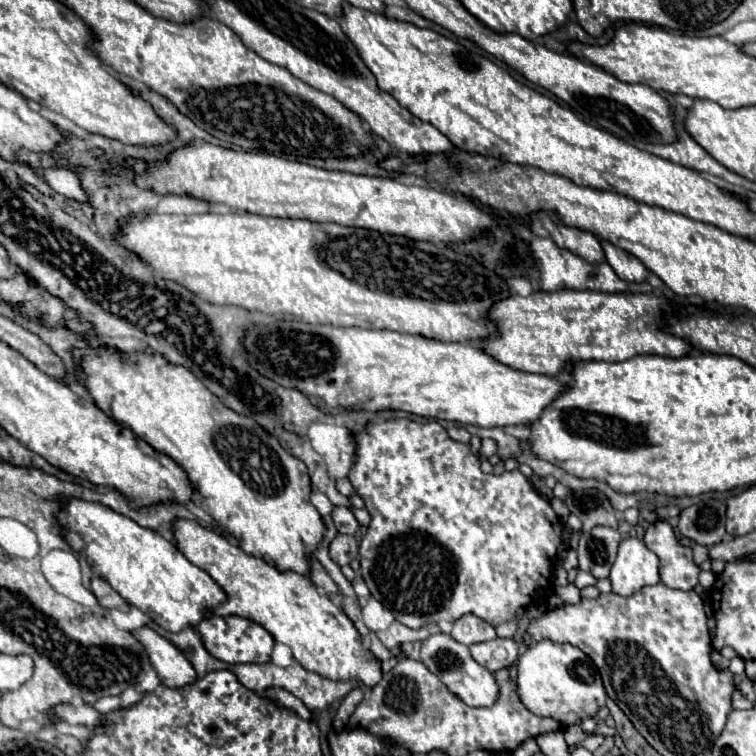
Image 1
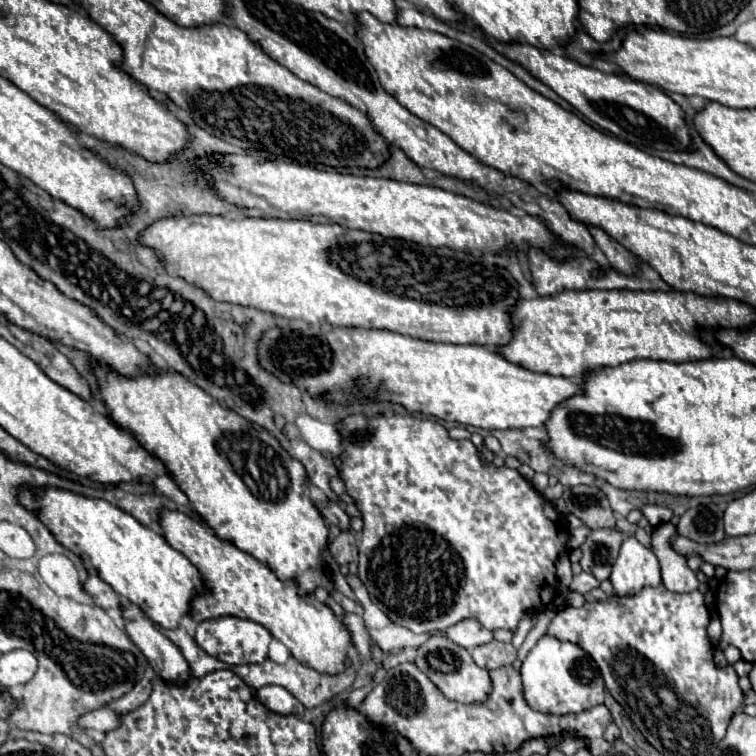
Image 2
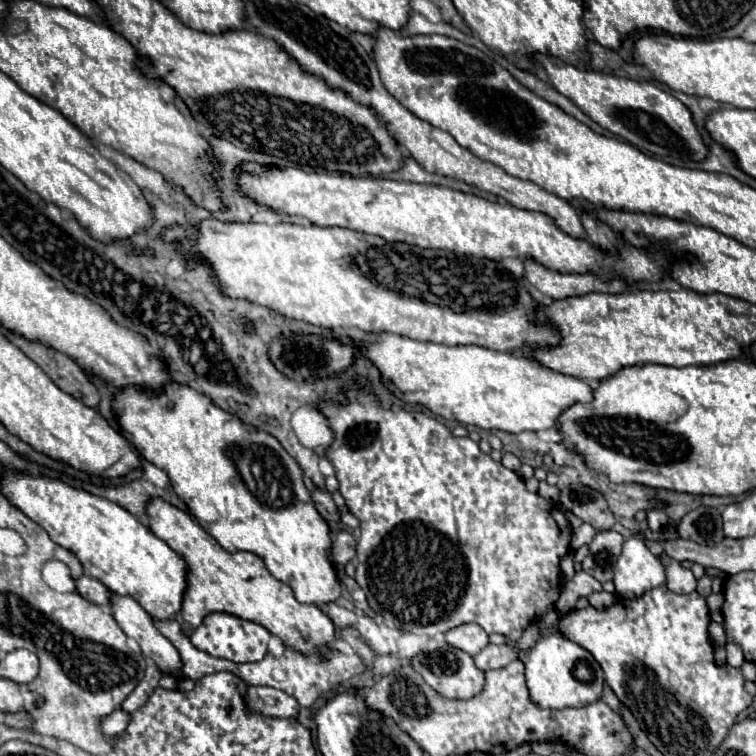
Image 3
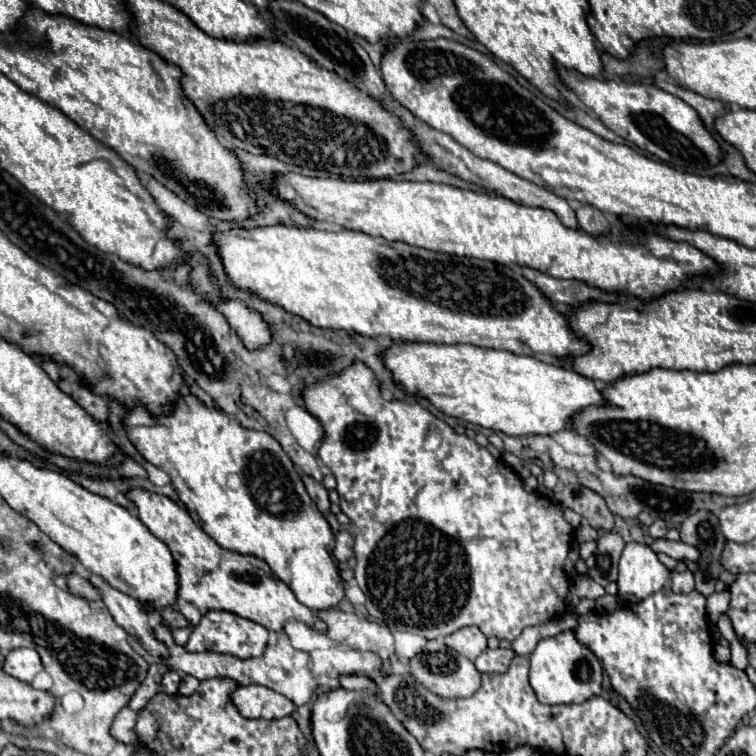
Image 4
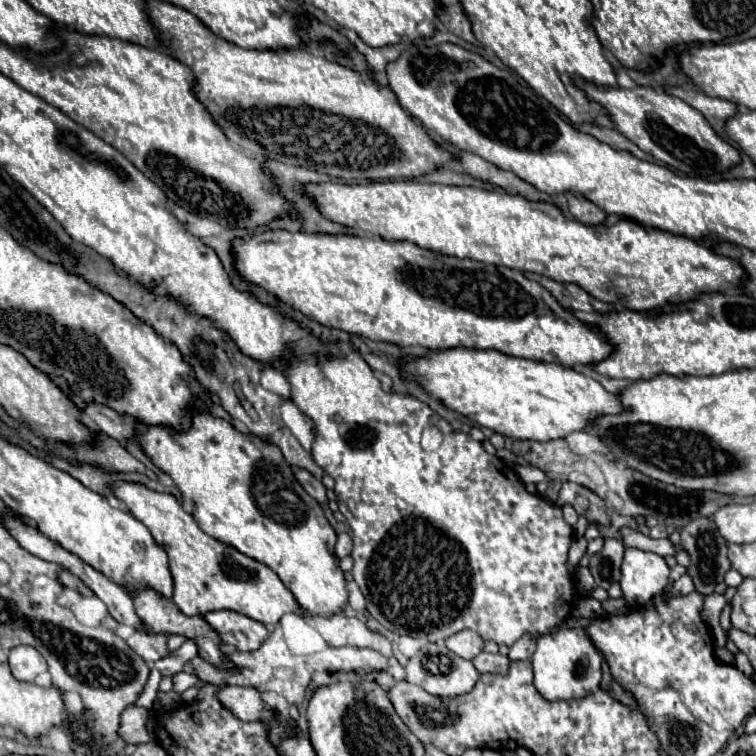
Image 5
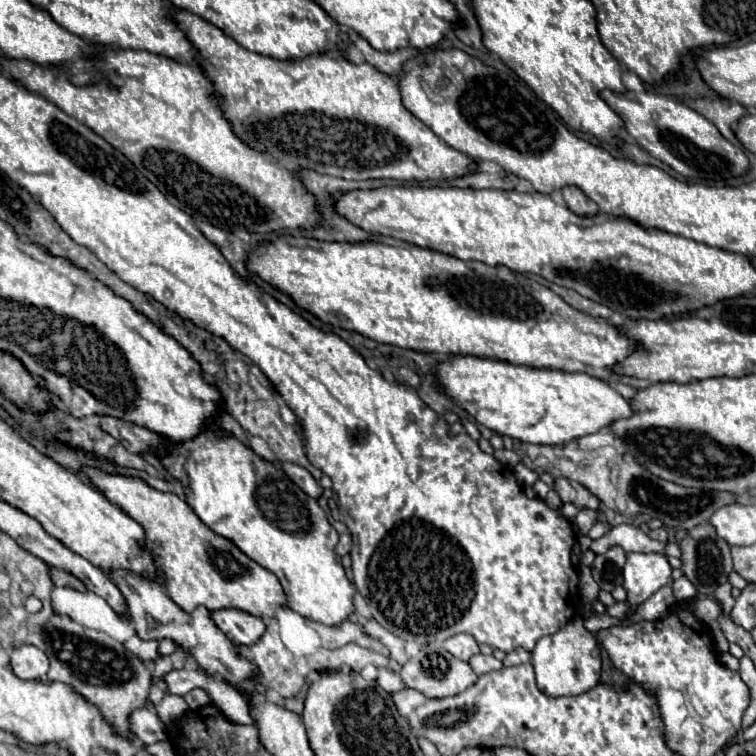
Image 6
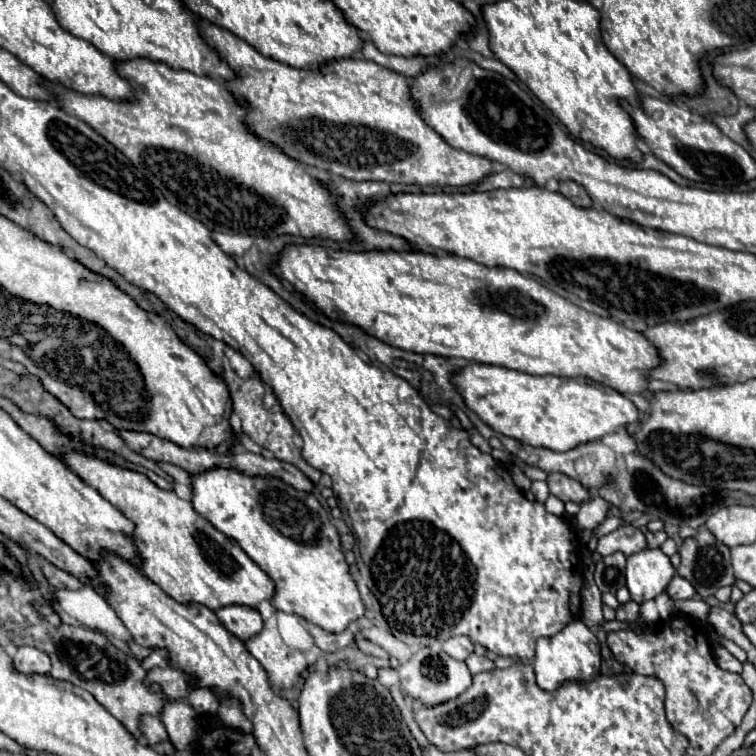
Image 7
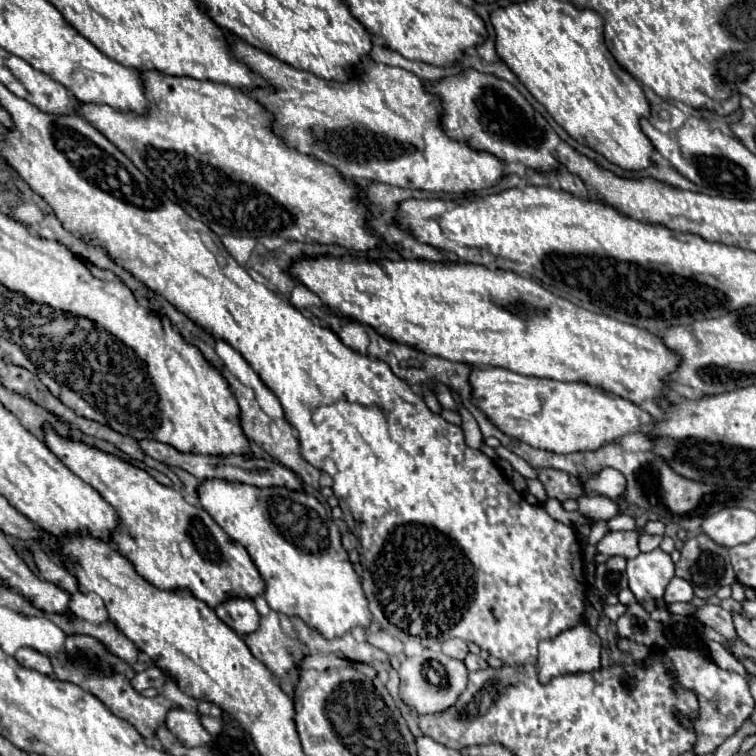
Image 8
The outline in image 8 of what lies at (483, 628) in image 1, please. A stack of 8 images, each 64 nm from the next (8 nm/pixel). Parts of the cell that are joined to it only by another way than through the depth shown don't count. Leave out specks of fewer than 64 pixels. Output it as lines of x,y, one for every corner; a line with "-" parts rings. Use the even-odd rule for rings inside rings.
452,638
452,640
446,640
442,644
442,652
450,658
456,658
456,660
464,660
464,656
468,654
468,644
460,638

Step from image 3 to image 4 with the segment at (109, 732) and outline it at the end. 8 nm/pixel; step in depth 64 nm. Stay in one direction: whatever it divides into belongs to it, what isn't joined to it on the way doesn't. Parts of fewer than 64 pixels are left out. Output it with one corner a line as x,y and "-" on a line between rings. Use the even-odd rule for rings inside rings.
122,708
112,722
112,738
116,738
118,742
124,742
124,744
136,742
134,724
136,724
136,712
130,708

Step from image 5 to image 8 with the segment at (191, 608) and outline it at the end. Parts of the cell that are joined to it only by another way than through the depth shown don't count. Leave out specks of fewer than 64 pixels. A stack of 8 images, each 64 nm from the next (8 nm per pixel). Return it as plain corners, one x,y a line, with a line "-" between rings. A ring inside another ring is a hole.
48,426
44,442
76,476
96,488
100,496
116,508
120,524
114,530
112,540
118,546
118,552
124,554
134,564
136,572
150,584
168,592
188,590
210,608
236,596
248,600
264,596
266,584
246,548
228,538
206,510
188,504
178,490
158,484
148,472
134,468
112,454
104,454
82,442
64,440
-
182,542
190,544
190,556
182,554

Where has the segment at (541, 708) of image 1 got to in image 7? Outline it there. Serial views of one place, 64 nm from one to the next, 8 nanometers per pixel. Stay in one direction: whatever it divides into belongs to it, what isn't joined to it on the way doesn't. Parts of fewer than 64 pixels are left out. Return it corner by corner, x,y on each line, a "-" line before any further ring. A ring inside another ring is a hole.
572,620
558,634
550,638
540,638
536,642
534,672
538,686
542,690
554,692
564,682
590,682
600,674
601,659
596,634
582,620

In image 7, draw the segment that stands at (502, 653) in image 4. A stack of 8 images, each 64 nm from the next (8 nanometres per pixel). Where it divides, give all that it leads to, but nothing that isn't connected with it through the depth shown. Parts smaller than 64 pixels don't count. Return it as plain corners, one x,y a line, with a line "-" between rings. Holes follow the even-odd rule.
470,654
466,658
466,664
468,664
468,668
470,668
472,674
480,674
480,672
486,672
486,670
494,670
496,668
496,664
490,658
476,656
476,654

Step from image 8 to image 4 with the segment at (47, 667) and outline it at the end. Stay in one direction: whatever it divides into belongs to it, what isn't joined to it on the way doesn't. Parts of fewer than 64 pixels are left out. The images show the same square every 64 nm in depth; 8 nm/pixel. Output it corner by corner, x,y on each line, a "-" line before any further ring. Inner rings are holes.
16,648
6,654
4,660
4,672
22,680
22,682
32,682
34,676
42,670
42,662
36,650
32,648

